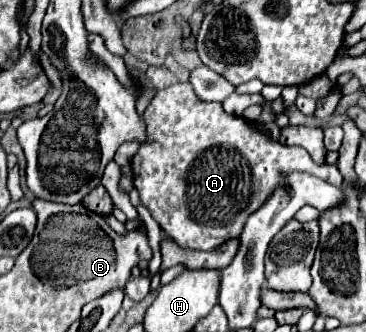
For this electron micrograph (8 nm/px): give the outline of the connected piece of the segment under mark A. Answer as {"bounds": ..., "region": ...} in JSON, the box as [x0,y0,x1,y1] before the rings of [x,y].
{"bounds":[132,83,342,251],"region":[[[176,83],[158,91],[144,111],[144,121],[148,123],[148,143],[144,143],[132,159],[134,185],[140,193],[140,203],[172,241],[188,249],[210,251],[220,247],[220,243],[238,237],[244,219],[268,199],[268,191],[272,191],[276,183],[284,183],[288,171],[308,171],[336,187],[342,183],[340,171],[334,165],[316,165],[302,147],[272,141],[258,133],[250,121],[224,113],[220,103],[200,101],[190,83]]]}

